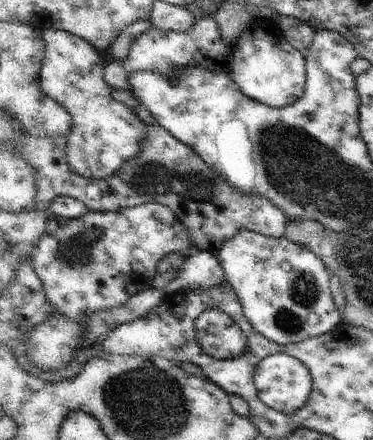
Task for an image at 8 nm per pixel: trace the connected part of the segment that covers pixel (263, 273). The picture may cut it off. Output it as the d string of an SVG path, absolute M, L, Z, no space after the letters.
M241 231L215 255L224 265L230 285L240 296L245 316L257 332L273 342L281 346L297 344L308 338L323 336L343 324L343 314L339 314L329 288L329 280L333 275L330 267L305 245L293 242L286 236L278 239L255 231Z

